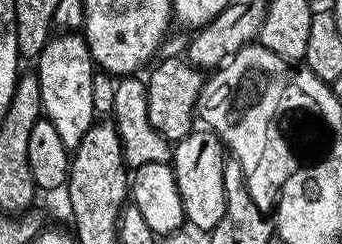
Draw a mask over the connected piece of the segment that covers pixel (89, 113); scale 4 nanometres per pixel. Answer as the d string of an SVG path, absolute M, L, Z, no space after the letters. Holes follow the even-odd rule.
M59 32L48 37L37 59L37 73L41 84L41 104L46 121L57 128L61 144L74 152L85 132L97 121L95 115L95 74L97 67L91 59L88 39L79 32ZM56 37L56 38L55 38ZM83 37L83 38L82 38Z

